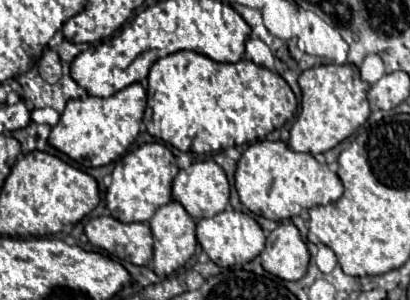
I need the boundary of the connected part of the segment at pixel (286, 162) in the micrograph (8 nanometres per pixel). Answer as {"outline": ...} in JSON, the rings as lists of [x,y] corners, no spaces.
{"outline":[[[258,141],[252,143],[240,157],[234,187],[244,207],[254,215],[282,221],[300,215],[302,209],[312,209],[316,205],[328,205],[340,199],[342,183],[336,173],[326,165],[318,163],[308,153],[296,153],[286,147],[282,141]]]}

